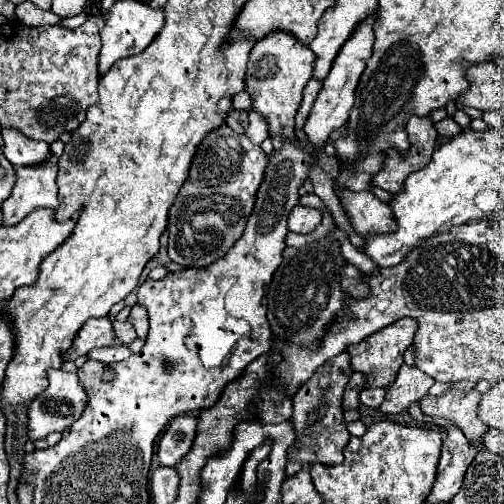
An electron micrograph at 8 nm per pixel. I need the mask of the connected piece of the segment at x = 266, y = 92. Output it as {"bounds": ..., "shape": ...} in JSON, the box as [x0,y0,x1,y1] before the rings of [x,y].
{"bounds":[245,34,315,152],"shape":[[[269,34],[249,52],[245,92],[251,96],[251,110],[267,120],[274,152],[281,150],[285,140],[295,138],[295,114],[303,100],[303,88],[311,80],[313,62],[315,54],[295,38],[289,38],[289,34]]]}

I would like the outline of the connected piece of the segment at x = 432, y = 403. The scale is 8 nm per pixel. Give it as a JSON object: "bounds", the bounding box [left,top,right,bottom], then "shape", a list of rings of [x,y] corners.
{"bounds":[419,390,487,442],"shape":[[[449,390],[447,394],[437,398],[425,396],[419,402],[419,406],[425,416],[451,420],[465,434],[469,442],[481,442],[487,432],[487,424],[483,424],[481,418],[477,416],[479,402],[481,402],[481,394],[477,390],[469,390],[469,392]]]}

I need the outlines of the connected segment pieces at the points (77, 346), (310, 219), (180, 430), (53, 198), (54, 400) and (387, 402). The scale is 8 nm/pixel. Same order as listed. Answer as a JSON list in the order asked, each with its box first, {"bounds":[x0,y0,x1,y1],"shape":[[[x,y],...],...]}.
[{"bounds":[65,318,119,360],"shape":[[[93,318],[89,322],[85,322],[81,326],[81,330],[77,332],[73,346],[67,350],[65,360],[75,360],[79,356],[87,356],[89,350],[97,348],[97,346],[119,346],[119,338],[113,332],[111,320],[105,318]]]},{"bounds":[287,206,323,234],"shape":[[[295,206],[289,214],[289,222],[287,222],[287,230],[289,232],[297,232],[297,234],[309,234],[317,228],[317,224],[321,222],[323,212],[319,208],[305,208],[305,206]]]},{"bounds":[157,414,197,466],"shape":[[[183,414],[173,418],[157,446],[157,460],[161,466],[177,466],[177,462],[189,452],[193,446],[193,434],[197,428],[197,418],[191,414]]]},{"bounds":[3,156,57,226],"shape":[[[57,156],[45,166],[17,166],[17,186],[3,202],[3,226],[15,226],[39,208],[57,208]]]},{"bounds":[27,370,87,438],"shape":[[[47,370],[47,380],[49,386],[43,394],[39,394],[33,404],[27,410],[29,416],[29,438],[47,438],[51,432],[63,432],[69,428],[75,420],[81,418],[85,406],[87,406],[87,392],[83,384],[79,382],[79,376],[73,372],[63,372],[63,370]]]},{"bounds":[379,364,433,414],"shape":[[[403,364],[397,380],[387,388],[387,396],[379,408],[385,414],[399,414],[407,410],[411,402],[421,400],[431,386],[433,386],[433,378],[429,378],[419,368],[411,368]]]}]

